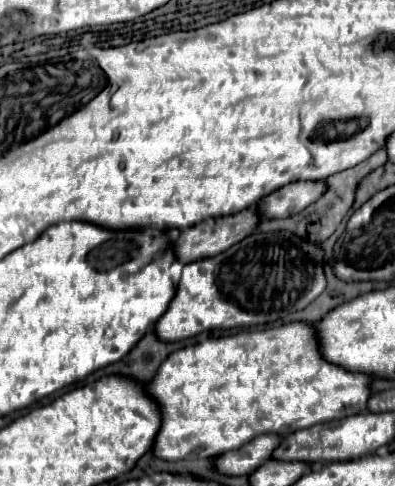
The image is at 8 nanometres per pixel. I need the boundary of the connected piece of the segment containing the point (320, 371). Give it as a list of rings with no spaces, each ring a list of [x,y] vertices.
[[[291,321],[263,331],[239,331],[235,335],[209,337],[171,353],[157,375],[147,383],[149,393],[163,409],[163,425],[155,439],[153,453],[169,461],[213,457],[239,449],[263,433],[289,435],[317,423],[365,413],[373,395],[371,383],[373,375],[351,373],[323,357],[317,327],[313,323]]]

